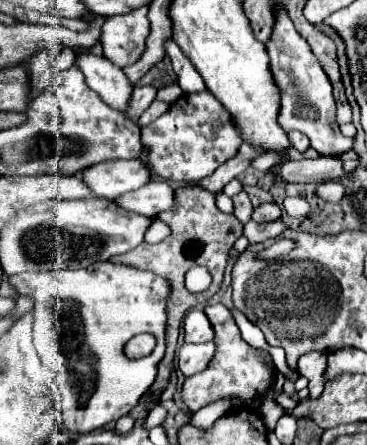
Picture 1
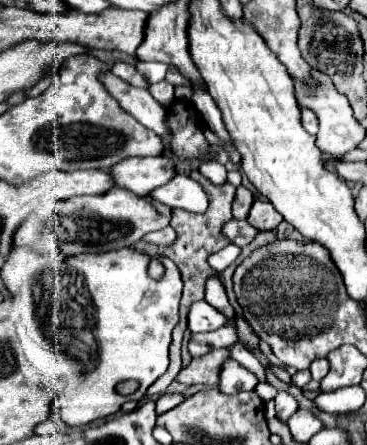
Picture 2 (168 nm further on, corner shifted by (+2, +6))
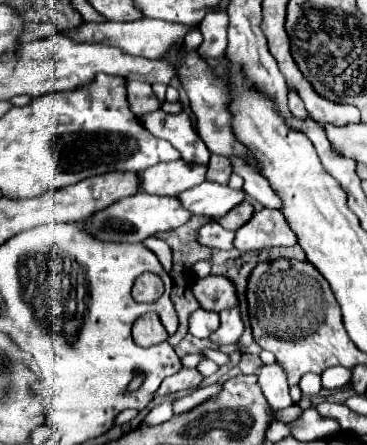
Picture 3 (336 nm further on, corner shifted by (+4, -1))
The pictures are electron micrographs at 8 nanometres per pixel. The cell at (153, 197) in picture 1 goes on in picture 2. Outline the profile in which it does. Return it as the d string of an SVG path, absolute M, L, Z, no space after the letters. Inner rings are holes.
M177 174L169 184L155 188L149 192L153 200L161 200L161 204L169 204L169 208L181 208L189 212L205 212L207 210L207 194L203 188L185 174Z

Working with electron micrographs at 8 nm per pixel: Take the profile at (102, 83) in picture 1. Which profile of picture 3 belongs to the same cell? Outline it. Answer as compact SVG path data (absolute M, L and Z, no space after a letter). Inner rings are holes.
M159 109L139 119L149 133L169 141L187 163L201 163L201 165L209 163L211 153L207 145L201 141L201 137L197 135L189 113L181 111L177 115L169 115Z

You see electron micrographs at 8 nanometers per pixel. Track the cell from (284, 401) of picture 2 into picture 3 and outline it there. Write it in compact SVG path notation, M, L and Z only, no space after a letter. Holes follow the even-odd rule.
M271 363L271 365L263 365L259 371L259 387L265 395L265 399L269 401L269 405L273 409L285 409L291 403L289 397L289 385L287 385L287 373L283 371L283 367L279 367L279 363Z

